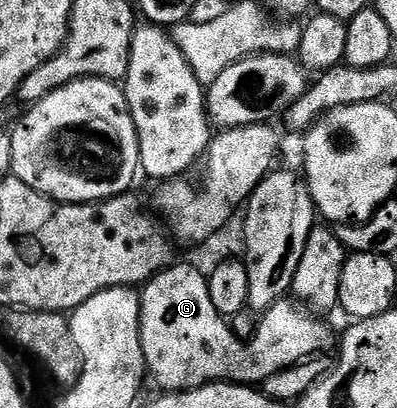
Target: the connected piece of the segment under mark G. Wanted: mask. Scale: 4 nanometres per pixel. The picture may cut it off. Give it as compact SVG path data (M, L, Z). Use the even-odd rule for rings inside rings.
M166 267L144 284L140 299L142 349L148 374L152 377L154 375L162 383L162 388L171 391L185 391L188 387L201 387L204 383L218 381L261 385L266 377L274 375L276 371L324 352L321 350L329 343L329 327L321 320L324 318L310 313L304 303L289 297L280 298L260 316L261 324L258 325L253 340L244 343L229 328L230 320L221 315L215 305L211 305L209 280L206 272L201 272L197 267Z

